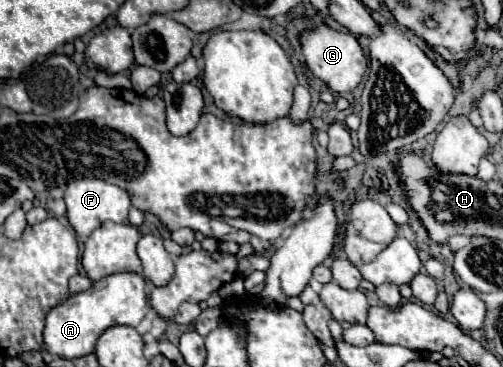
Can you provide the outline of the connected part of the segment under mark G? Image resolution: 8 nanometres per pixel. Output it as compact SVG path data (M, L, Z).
M317 24L315 28L303 30L299 34L299 44L301 44L301 54L305 58L305 66L307 66L309 74L323 80L331 90L343 94L343 92L351 92L359 86L359 82L367 70L367 60L365 60L363 48L359 46L359 42L353 34L333 30L327 24Z

